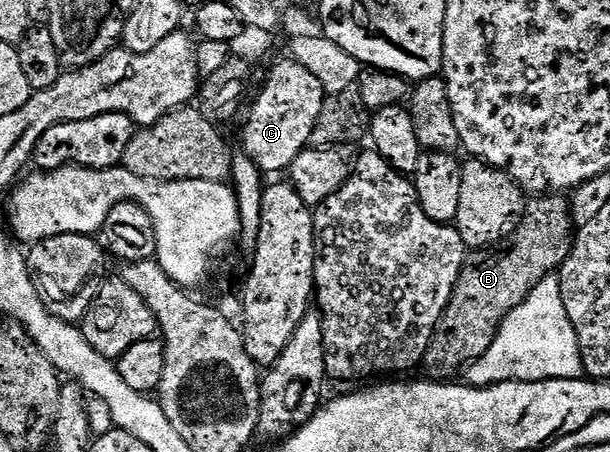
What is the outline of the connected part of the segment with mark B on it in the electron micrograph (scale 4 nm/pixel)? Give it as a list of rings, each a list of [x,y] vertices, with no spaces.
[[[553,192],[543,196],[536,196],[527,203],[524,219],[514,228],[512,234],[508,234],[501,242],[489,246],[483,250],[472,250],[464,259],[464,267],[454,284],[454,292],[438,320],[436,330],[432,333],[432,339],[428,341],[428,347],[424,353],[422,363],[423,377],[438,382],[448,382],[460,366],[467,368],[482,357],[490,348],[501,323],[518,304],[526,300],[526,296],[534,287],[546,277],[555,275],[564,262],[574,237],[574,223],[570,217],[570,202],[567,197]]]

